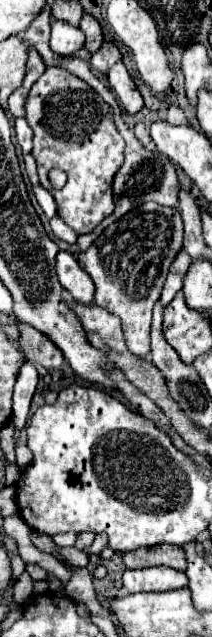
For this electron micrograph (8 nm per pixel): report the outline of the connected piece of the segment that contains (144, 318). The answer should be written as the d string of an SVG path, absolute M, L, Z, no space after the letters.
M144 202L110 224L86 252L78 254L80 268L92 276L96 286L94 304L120 318L126 346L138 358L150 354L152 306L160 298L168 268L182 248L182 234L182 216L176 208Z

